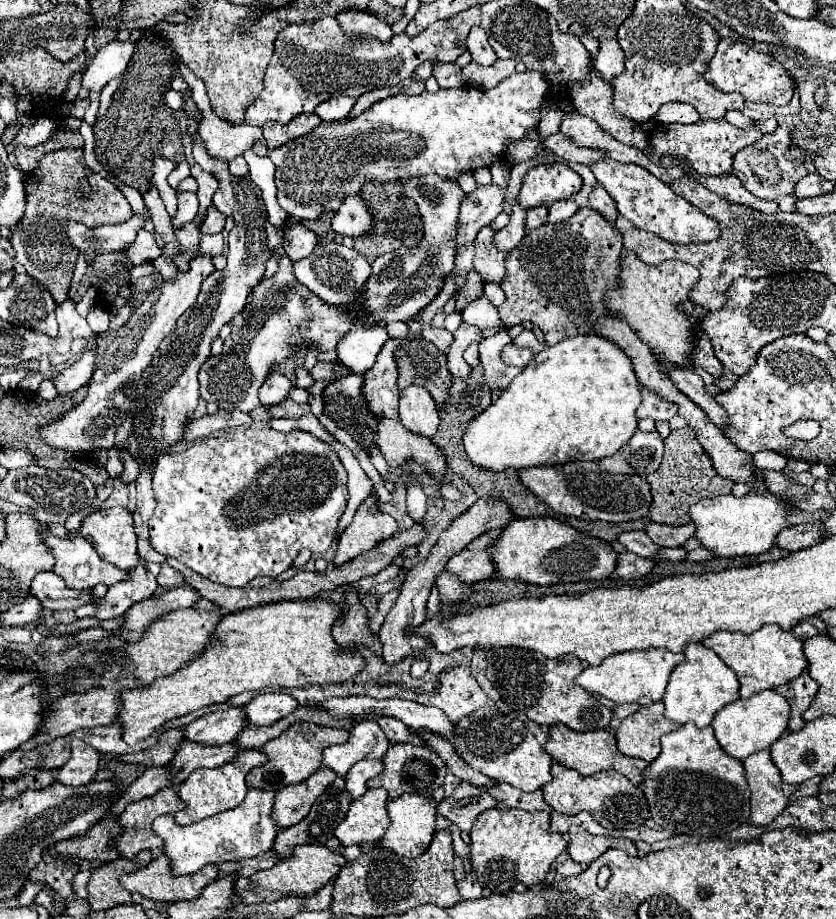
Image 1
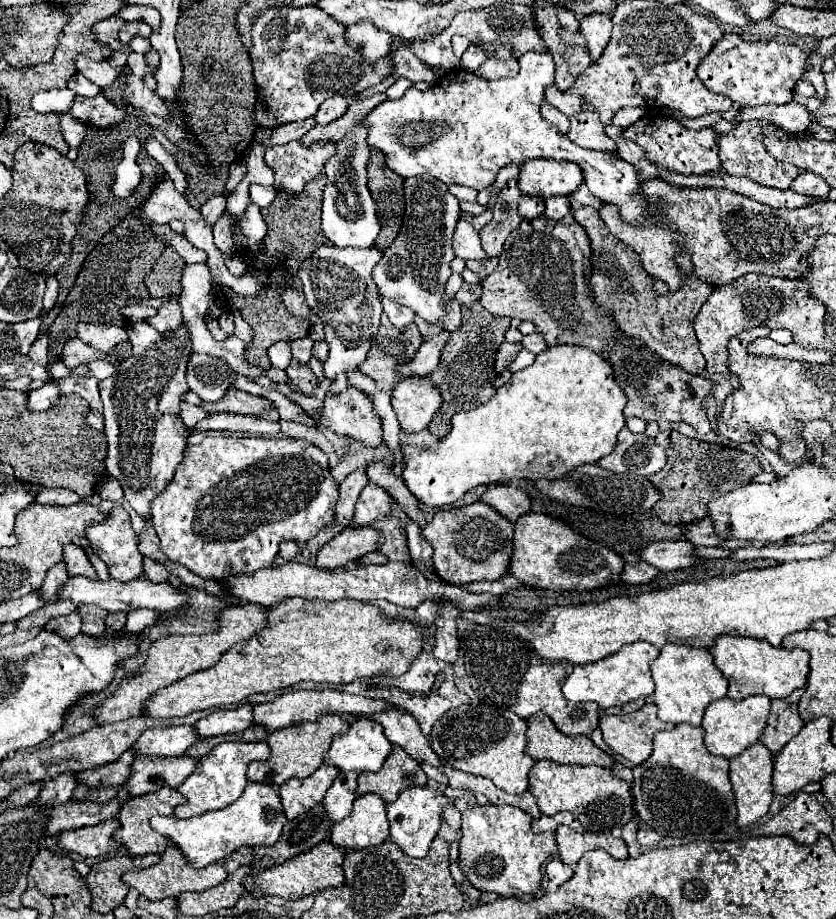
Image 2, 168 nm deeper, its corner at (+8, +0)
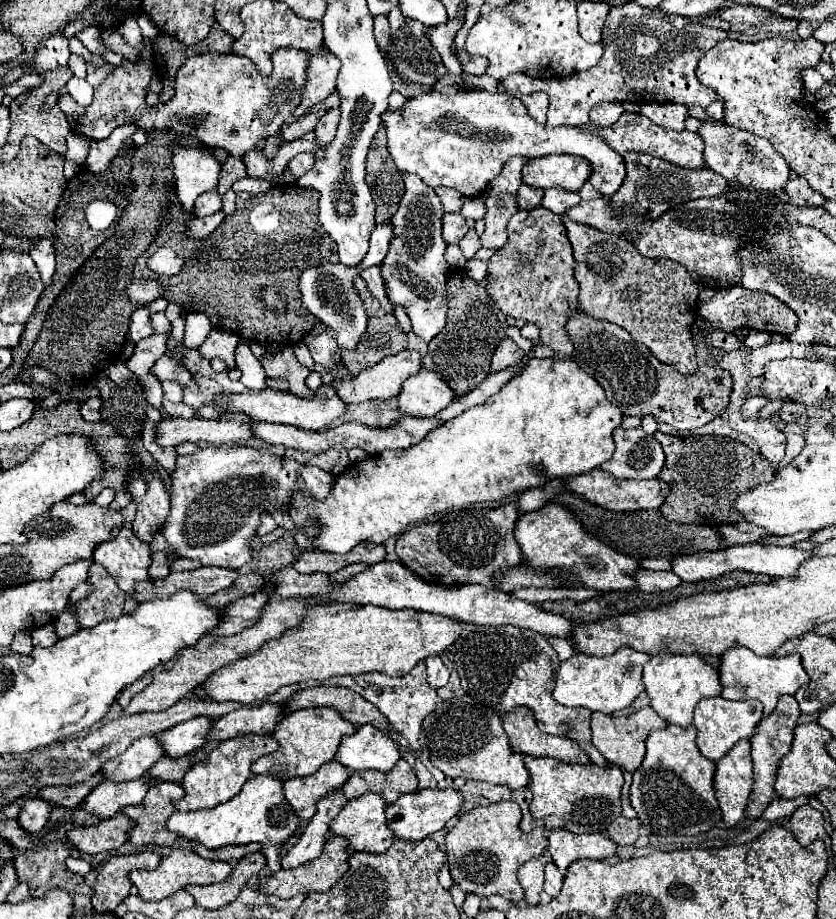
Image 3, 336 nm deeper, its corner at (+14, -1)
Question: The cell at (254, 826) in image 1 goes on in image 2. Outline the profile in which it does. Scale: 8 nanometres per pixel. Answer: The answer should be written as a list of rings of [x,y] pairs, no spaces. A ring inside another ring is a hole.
[[[249,783],[243,795],[221,811],[209,811],[191,819],[155,815],[151,819],[151,827],[157,833],[165,835],[177,849],[181,849],[191,867],[201,869],[205,865],[223,861],[243,845],[273,845],[279,839],[285,821],[287,819],[283,815],[283,807],[275,787],[263,783]]]

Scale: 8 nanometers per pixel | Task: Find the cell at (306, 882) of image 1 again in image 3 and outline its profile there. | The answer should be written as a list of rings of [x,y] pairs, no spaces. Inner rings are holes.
[[[335,836],[325,842],[323,852],[317,860],[299,866],[295,870],[279,870],[271,876],[261,878],[259,890],[265,894],[275,894],[279,898],[291,898],[295,894],[309,894],[309,892],[329,892],[329,888],[349,870],[347,864],[349,864],[349,842],[343,836]]]

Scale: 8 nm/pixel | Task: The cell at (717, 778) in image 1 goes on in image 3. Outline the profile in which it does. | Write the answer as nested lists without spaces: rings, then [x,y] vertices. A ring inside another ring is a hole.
[[[669,724],[663,730],[653,730],[647,736],[647,754],[643,764],[635,770],[633,774],[633,784],[631,784],[631,806],[637,810],[637,818],[641,826],[649,828],[651,834],[655,836],[669,836],[669,834],[679,834],[679,836],[693,836],[711,830],[713,826],[721,824],[721,810],[715,798],[713,790],[713,772],[715,772],[715,762],[707,760],[701,756],[699,748],[695,746],[695,726],[675,726]]]

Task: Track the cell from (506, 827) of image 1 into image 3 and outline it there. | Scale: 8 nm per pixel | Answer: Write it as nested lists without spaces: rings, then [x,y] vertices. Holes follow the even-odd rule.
[[[497,802],[489,806],[477,806],[471,812],[459,816],[459,822],[445,836],[447,866],[453,880],[463,892],[477,896],[499,894],[511,902],[523,900],[523,890],[517,880],[517,870],[527,860],[541,856],[547,848],[543,828],[533,828],[529,834],[519,830],[521,808],[515,802]]]

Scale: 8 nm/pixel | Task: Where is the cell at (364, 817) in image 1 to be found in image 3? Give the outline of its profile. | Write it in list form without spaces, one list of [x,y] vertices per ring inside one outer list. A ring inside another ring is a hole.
[[[371,792],[357,800],[349,800],[331,822],[331,830],[337,836],[345,836],[351,848],[359,852],[387,852],[395,834],[387,826],[385,808],[385,800]]]

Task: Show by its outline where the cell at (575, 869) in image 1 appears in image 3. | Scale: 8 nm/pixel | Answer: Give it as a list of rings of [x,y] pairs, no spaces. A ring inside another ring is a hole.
[[[549,862],[545,866],[545,892],[551,898],[555,898],[561,890],[561,884],[563,884],[563,872],[553,862]]]

